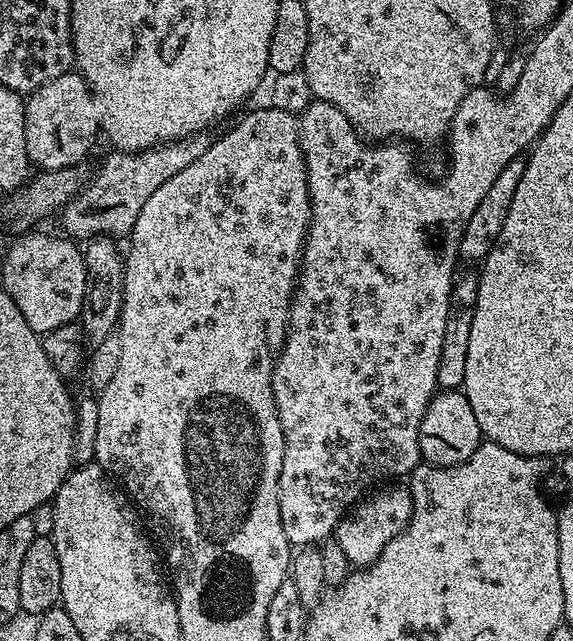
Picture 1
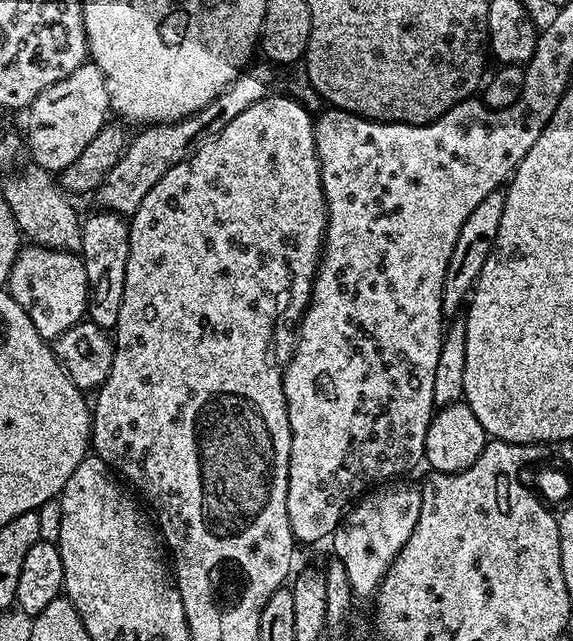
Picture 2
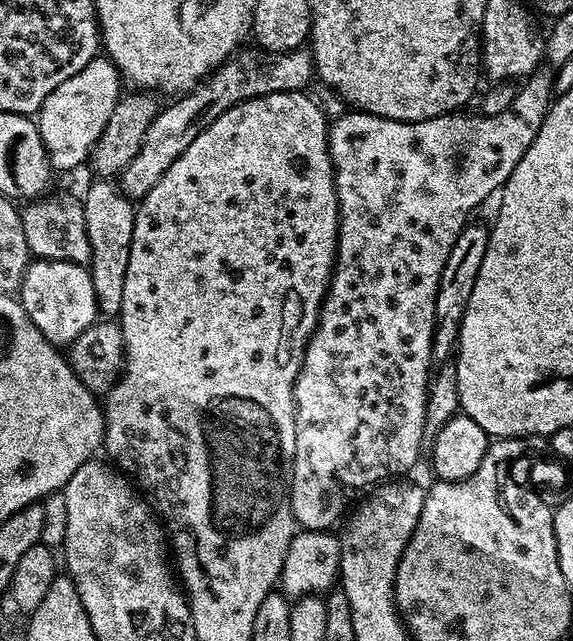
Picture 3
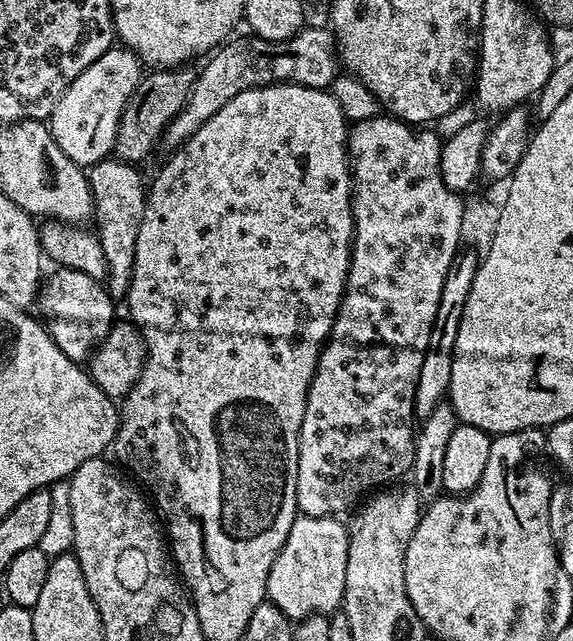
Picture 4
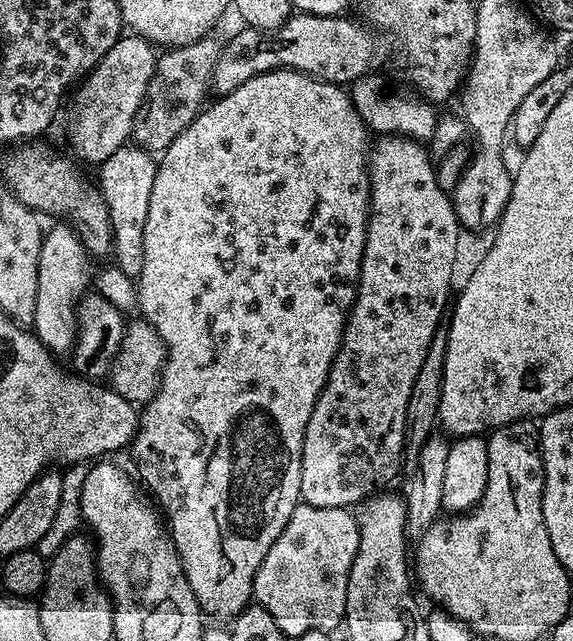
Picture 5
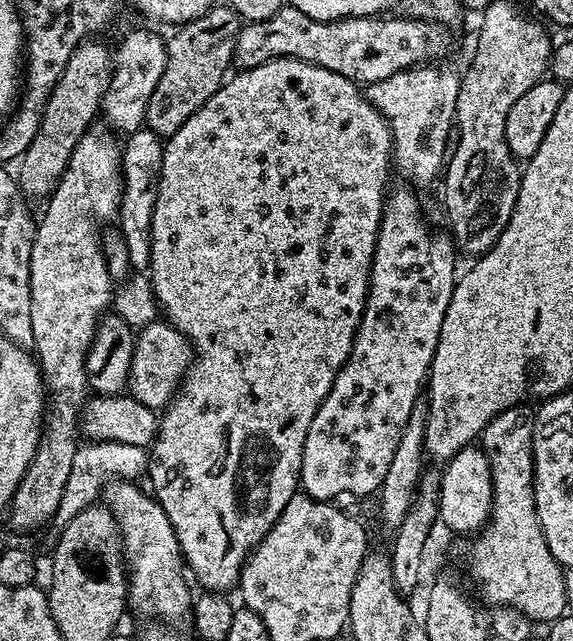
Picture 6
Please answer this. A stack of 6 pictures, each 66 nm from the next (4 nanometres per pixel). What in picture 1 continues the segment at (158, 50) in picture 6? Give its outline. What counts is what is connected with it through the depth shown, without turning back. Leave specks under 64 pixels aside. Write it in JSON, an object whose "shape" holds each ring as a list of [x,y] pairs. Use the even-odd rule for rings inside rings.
{"shape":[[[76,70],[37,88],[27,97],[24,113],[28,158],[40,170],[58,170],[81,163],[92,148],[96,132],[98,136],[98,105],[84,77]]]}

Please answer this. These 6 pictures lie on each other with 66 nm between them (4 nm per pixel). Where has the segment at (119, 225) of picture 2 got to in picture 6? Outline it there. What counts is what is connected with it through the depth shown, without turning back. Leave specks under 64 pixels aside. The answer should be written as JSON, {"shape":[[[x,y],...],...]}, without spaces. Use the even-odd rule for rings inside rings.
{"shape":[[[147,126],[131,133],[125,140],[128,141],[123,141],[120,153],[120,174],[124,182],[124,193],[120,196],[118,235],[125,242],[131,267],[144,270],[152,262],[152,219],[154,218],[154,202],[158,198],[164,144],[161,137]]]}

